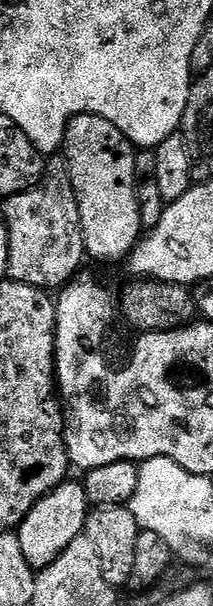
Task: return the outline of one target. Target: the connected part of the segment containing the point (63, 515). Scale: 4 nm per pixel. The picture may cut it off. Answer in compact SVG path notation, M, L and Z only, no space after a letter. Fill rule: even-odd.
M81 482L61 484L44 498L40 498L40 502L36 502L36 506L32 506L32 510L28 510L24 522L19 524L16 529L20 550L24 550L24 558L28 562L28 566L35 570L44 569L65 548L72 546L75 538L86 531L86 514L91 507L86 500L86 491Z

